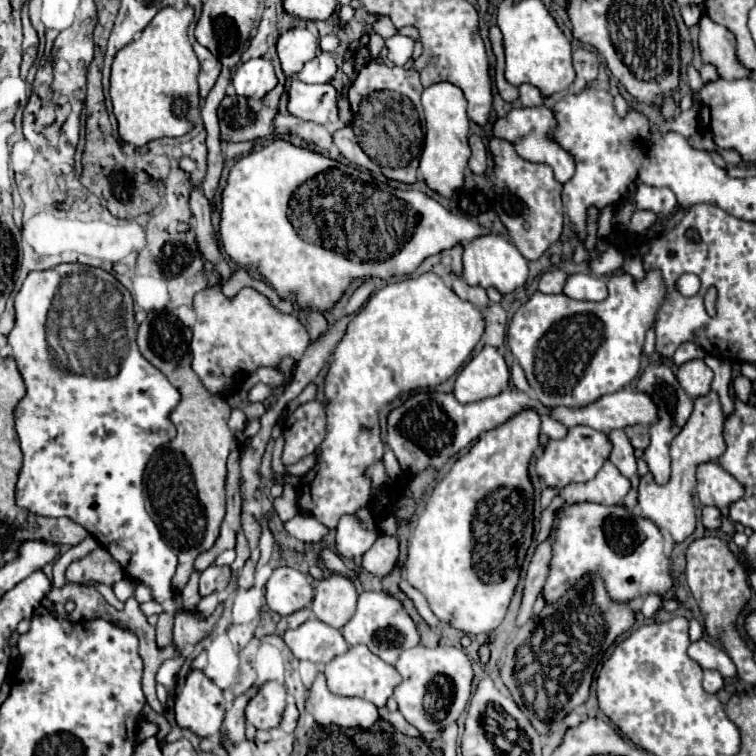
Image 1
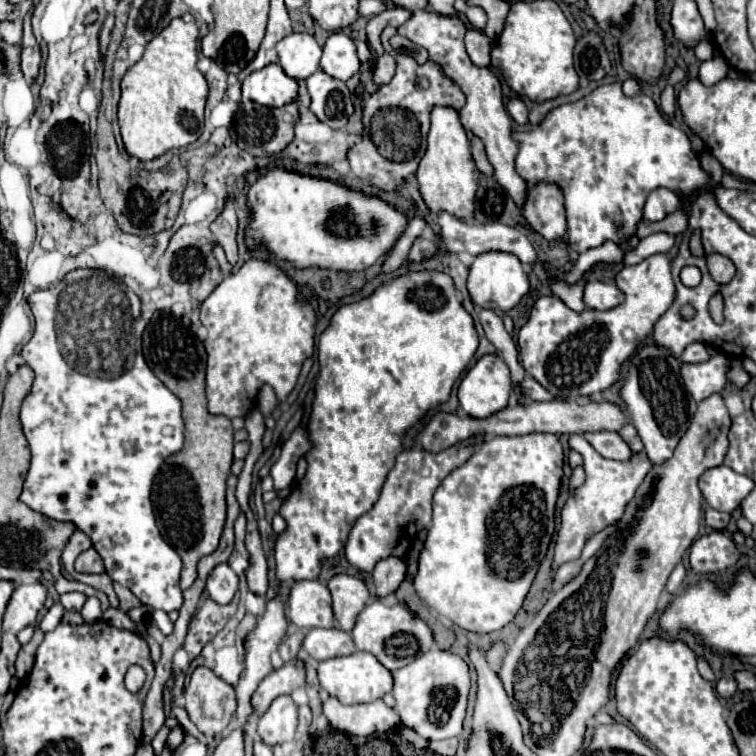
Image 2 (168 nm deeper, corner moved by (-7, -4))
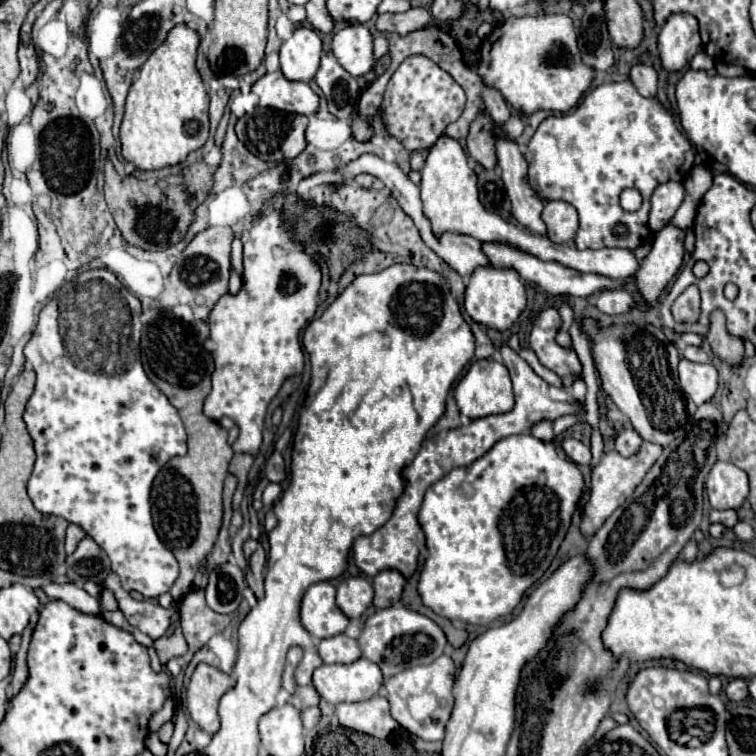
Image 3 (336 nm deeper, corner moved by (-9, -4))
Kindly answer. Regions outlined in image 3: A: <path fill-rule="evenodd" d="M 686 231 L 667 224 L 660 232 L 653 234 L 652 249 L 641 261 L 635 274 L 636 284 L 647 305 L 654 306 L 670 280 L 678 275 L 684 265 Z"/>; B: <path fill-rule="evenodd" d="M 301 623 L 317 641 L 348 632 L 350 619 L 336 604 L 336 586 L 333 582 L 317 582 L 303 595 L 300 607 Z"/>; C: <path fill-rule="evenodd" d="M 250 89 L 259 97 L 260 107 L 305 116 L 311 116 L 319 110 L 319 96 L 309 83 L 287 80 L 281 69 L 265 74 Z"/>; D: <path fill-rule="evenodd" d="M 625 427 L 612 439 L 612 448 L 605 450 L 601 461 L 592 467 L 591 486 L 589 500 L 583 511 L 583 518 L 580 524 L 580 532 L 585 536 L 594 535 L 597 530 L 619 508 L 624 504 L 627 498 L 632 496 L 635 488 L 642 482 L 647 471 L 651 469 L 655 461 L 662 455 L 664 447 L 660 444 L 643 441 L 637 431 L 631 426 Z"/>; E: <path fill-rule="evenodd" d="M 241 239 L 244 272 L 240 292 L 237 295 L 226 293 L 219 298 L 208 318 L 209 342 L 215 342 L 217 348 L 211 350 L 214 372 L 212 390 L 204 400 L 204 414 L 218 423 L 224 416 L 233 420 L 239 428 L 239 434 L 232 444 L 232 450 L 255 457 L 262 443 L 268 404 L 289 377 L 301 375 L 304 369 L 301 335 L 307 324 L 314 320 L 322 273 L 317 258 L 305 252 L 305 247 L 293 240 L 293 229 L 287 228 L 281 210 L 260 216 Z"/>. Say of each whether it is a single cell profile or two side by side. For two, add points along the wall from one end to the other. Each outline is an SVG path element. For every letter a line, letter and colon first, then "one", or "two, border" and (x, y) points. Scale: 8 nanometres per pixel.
A: one
B: one
C: one
D: two, border (644, 441), (635, 453), (628, 456), (624, 456), (612, 448)
E: one

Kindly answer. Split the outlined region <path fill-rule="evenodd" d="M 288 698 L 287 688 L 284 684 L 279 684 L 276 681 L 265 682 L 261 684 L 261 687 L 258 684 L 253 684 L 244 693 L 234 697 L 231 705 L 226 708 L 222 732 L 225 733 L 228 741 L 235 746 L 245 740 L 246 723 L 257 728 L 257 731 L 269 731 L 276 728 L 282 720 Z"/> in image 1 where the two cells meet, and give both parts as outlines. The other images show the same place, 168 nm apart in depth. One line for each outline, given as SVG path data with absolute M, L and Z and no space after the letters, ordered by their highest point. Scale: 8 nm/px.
M276 681L261 684L257 694L245 708L245 723L257 728L257 731L269 731L276 728L282 720L288 701L287 688Z
M253 684L244 693L234 697L231 705L226 708L222 732L225 733L228 741L233 746L245 740L245 708L248 705L248 701L257 694L259 689L260 686L258 684Z

